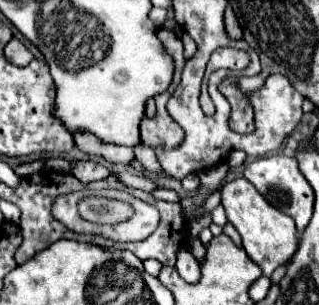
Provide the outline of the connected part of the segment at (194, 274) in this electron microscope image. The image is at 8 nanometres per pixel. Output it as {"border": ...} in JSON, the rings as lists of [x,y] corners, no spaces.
{"border":[[[182,249],[176,261],[176,269],[180,273],[180,277],[188,279],[188,283],[198,283],[200,279],[200,265],[196,263],[196,259],[192,257],[192,253],[188,249]]]}

